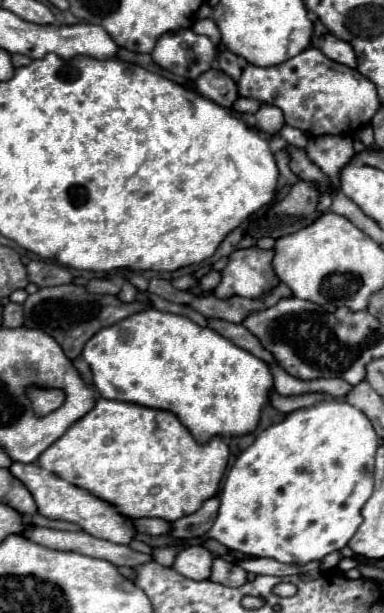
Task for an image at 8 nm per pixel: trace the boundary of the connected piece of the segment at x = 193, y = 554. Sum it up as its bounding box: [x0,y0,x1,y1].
[173,545,213,581]

